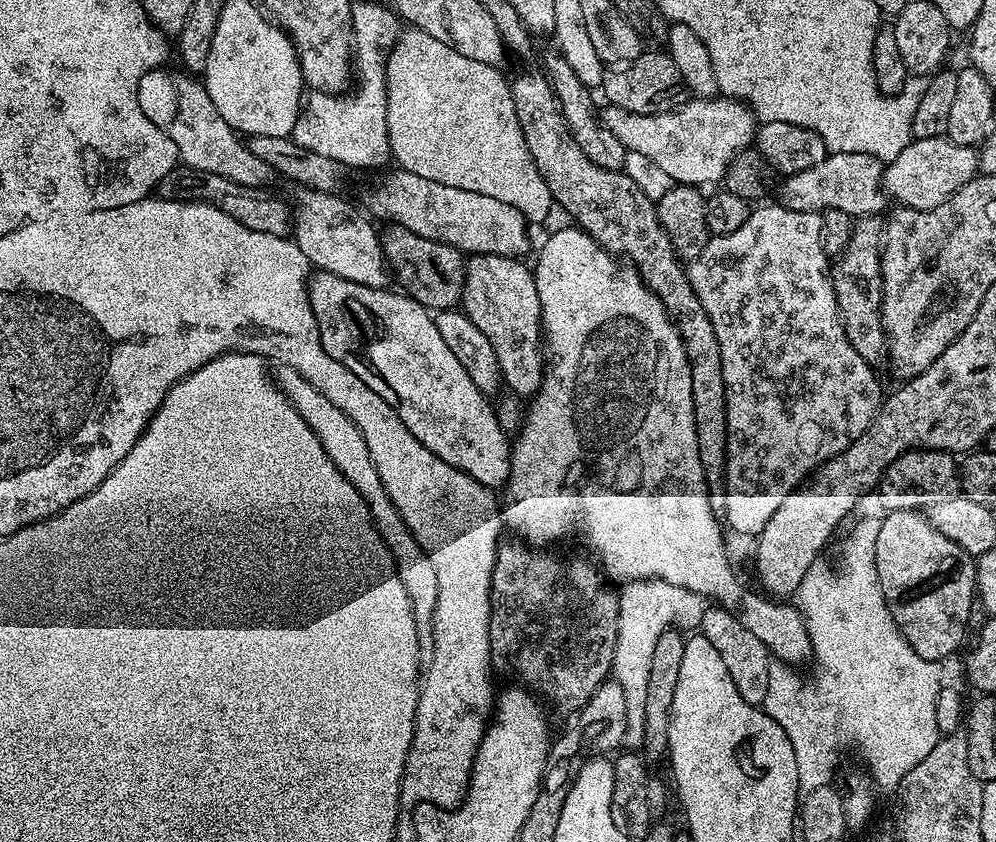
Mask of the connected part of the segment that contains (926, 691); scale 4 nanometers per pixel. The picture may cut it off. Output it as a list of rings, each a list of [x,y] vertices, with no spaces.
[[[879,515],[868,516],[865,520],[858,521],[840,548],[840,569],[835,572],[830,565],[824,564],[825,562],[812,564],[810,570],[806,570],[806,578],[802,578],[802,582],[798,586],[794,603],[808,622],[808,633],[812,642],[812,660],[814,665],[816,664],[816,677],[813,678],[812,684],[800,688],[799,682],[792,677],[793,669],[788,666],[780,666],[775,669],[774,678],[766,690],[762,711],[767,714],[770,720],[774,721],[776,727],[786,730],[785,737],[790,738],[790,746],[794,746],[794,762],[798,762],[798,786],[803,794],[814,794],[814,790],[818,790],[818,786],[827,784],[833,779],[831,777],[832,771],[835,770],[840,755],[847,748],[857,748],[860,751],[860,756],[864,759],[865,766],[868,767],[866,769],[867,775],[877,789],[895,790],[898,782],[902,782],[902,778],[906,778],[906,774],[910,774],[910,770],[914,770],[914,766],[918,766],[918,762],[922,762],[922,758],[926,758],[926,754],[930,754],[930,750],[934,750],[934,746],[942,738],[938,721],[935,718],[935,703],[938,702],[939,690],[942,687],[941,665],[922,658],[922,654],[918,654],[914,650],[914,646],[910,646],[910,642],[906,642],[906,638],[898,630],[898,626],[886,606],[886,598],[882,594],[882,586],[878,582],[878,562],[876,561],[880,522],[881,517]]]

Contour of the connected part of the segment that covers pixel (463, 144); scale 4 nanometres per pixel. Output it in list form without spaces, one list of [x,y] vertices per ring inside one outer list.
[[[416,28],[405,29],[396,39],[395,46],[385,57],[384,77],[387,86],[387,134],[388,146],[393,161],[404,168],[408,173],[416,174],[418,177],[427,178],[430,181],[440,182],[446,186],[457,187],[462,190],[472,190],[474,193],[483,194],[488,198],[496,198],[498,202],[506,202],[513,205],[528,220],[531,225],[542,223],[554,209],[555,200],[550,194],[550,188],[546,185],[540,171],[537,170],[533,156],[526,146],[524,135],[522,134],[521,123],[518,122],[517,110],[514,108],[511,83],[500,71],[497,65],[484,62],[477,62],[472,58],[459,54],[458,50],[447,46],[444,42],[439,42],[438,38],[433,38],[425,31]]]

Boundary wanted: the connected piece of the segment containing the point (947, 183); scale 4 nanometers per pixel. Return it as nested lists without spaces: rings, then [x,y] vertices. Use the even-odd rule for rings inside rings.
[[[947,137],[913,140],[901,154],[885,165],[882,185],[885,195],[896,200],[895,203],[912,209],[934,209],[948,197],[952,197],[966,182],[979,173],[979,155],[966,144],[956,144]]]

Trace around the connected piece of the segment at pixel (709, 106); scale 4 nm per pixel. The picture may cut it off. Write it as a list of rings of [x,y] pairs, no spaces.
[[[688,98],[684,105],[673,107],[671,110],[650,114],[634,114],[630,110],[622,110],[611,106],[605,107],[605,112],[599,113],[598,119],[622,142],[629,153],[645,156],[660,172],[669,176],[669,181],[678,184],[705,186],[704,184],[719,185],[723,181],[730,162],[745,148],[753,143],[758,127],[757,117],[751,108],[738,100],[727,98]]]

